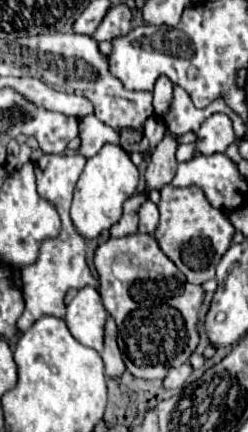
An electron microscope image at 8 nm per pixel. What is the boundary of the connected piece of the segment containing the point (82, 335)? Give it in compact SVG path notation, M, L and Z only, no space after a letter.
M85 286L67 304L67 328L85 346L101 352L103 350L103 326L107 312L103 308L101 296L93 286Z

